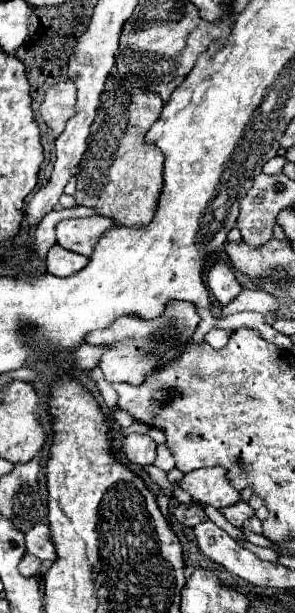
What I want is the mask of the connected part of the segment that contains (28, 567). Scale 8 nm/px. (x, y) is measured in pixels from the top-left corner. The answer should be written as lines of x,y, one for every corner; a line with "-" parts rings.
26,554
26,556
20,560
20,564
18,564
18,572
22,572
22,576
34,576
34,574
40,570
40,566
42,566
42,560

